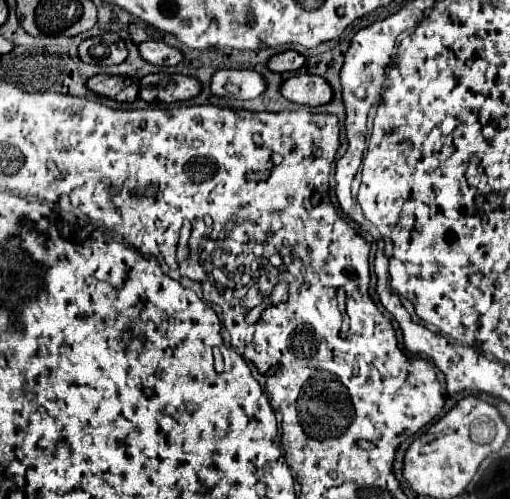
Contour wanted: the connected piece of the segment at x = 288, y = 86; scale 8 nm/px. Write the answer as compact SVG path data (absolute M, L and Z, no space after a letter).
M293 75L283 83L281 93L285 99L309 107L319 107L333 99L331 85L319 75Z

